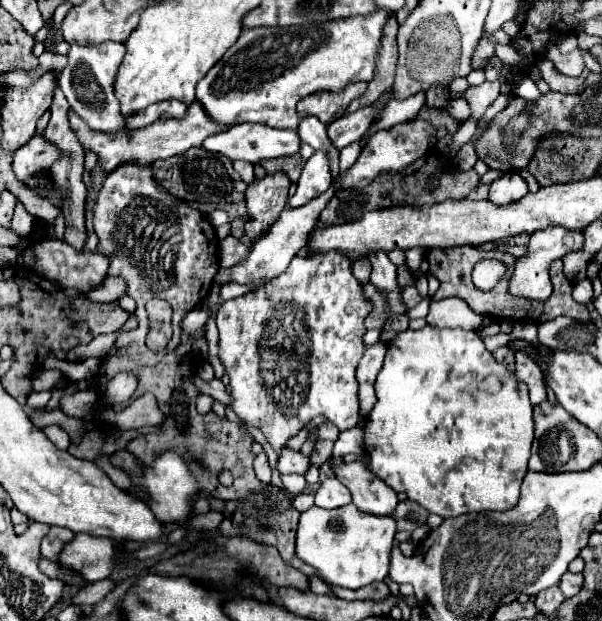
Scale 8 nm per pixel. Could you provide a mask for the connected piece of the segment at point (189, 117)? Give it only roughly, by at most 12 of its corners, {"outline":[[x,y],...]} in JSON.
{"outline":[[192,102],[182,118],[162,114],[126,138],[94,132],[70,110],[80,144],[112,172],[184,154],[224,132]]}

